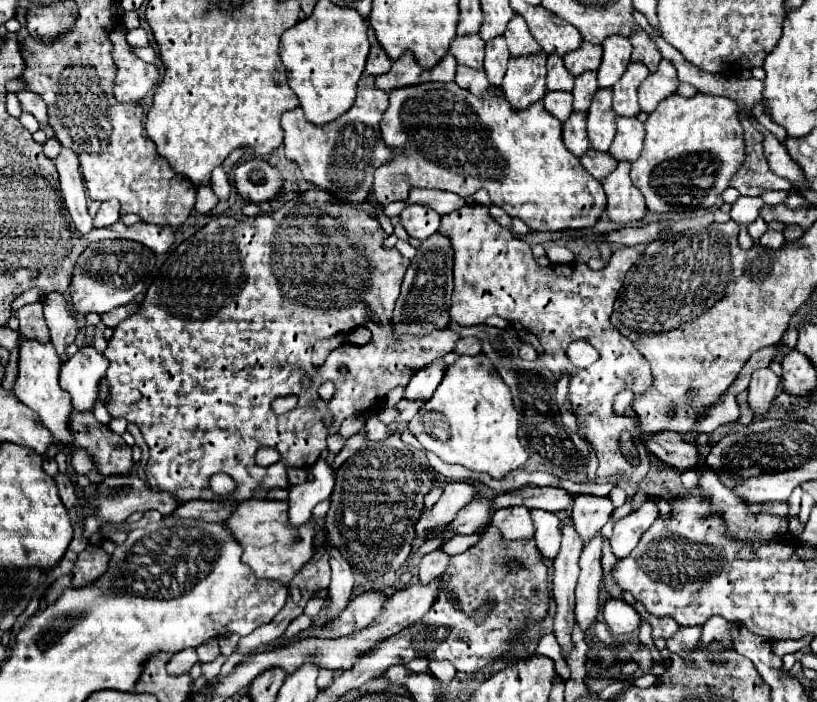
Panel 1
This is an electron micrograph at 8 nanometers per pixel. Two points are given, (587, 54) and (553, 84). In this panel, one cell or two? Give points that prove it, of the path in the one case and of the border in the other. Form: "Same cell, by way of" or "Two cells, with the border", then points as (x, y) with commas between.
Two cells, with the border (563, 57), (563, 62), (566, 66), (566, 69), (568, 69), (568, 71), (575, 78)

